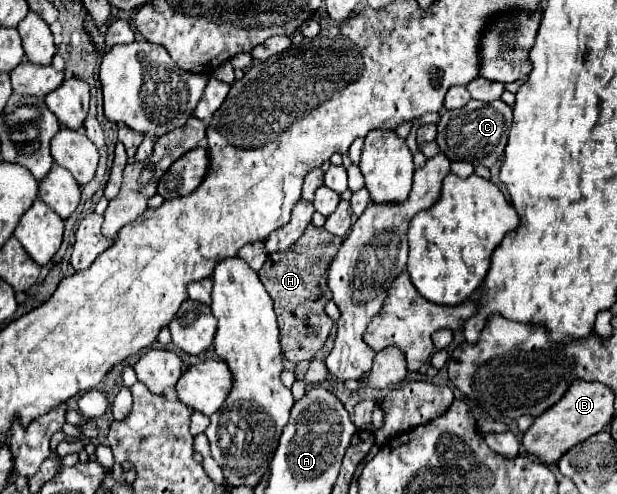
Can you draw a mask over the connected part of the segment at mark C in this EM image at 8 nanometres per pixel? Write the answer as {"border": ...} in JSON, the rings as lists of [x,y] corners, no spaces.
{"border":[[[470,100],[466,106],[458,110],[442,112],[440,122],[438,122],[436,142],[442,154],[446,154],[452,162],[466,160],[466,162],[472,162],[474,166],[484,164],[490,168],[504,154],[504,146],[510,134],[510,124],[512,124],[512,108],[504,104],[502,100],[494,100],[488,104]]]}

